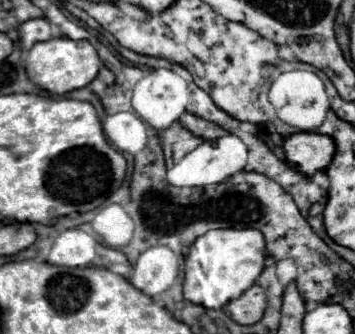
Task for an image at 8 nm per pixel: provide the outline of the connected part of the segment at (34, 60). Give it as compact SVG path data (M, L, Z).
M53 38L47 42L35 44L27 56L25 56L25 70L29 80L49 94L67 94L77 88L87 86L91 80L95 80L97 72L101 68L101 60L97 56L97 50L87 40L71 40L71 38Z

